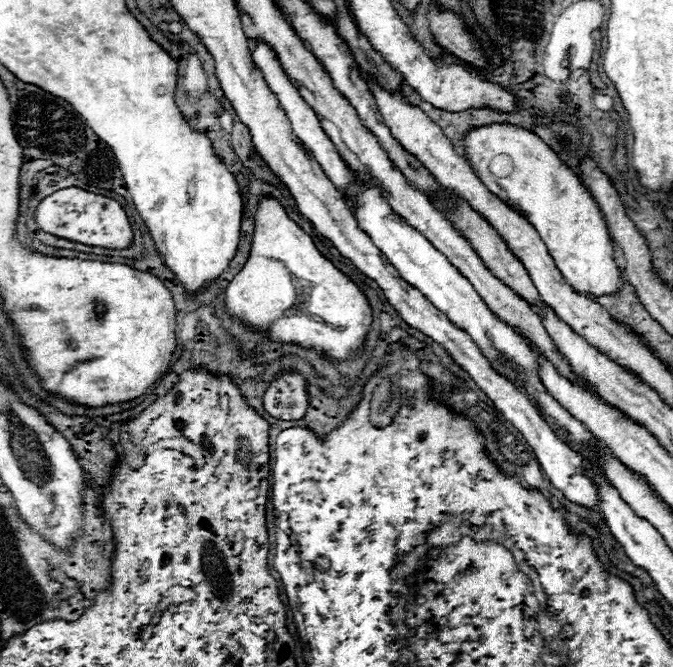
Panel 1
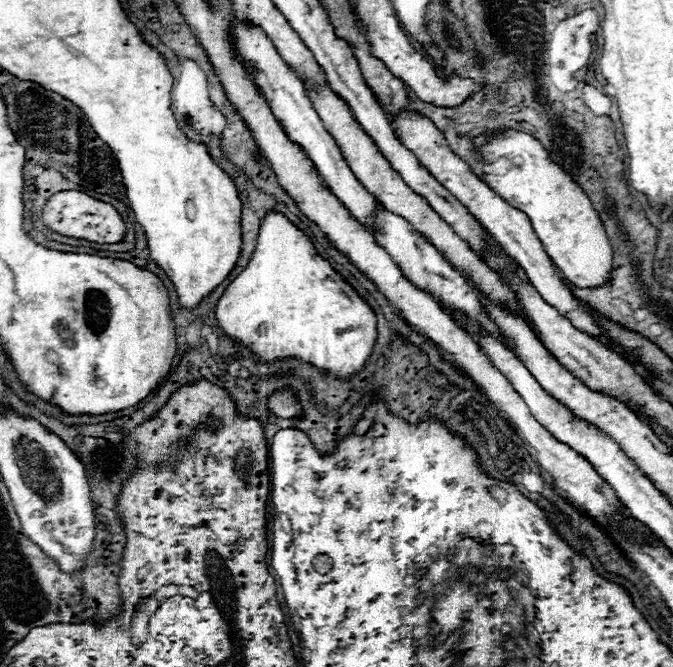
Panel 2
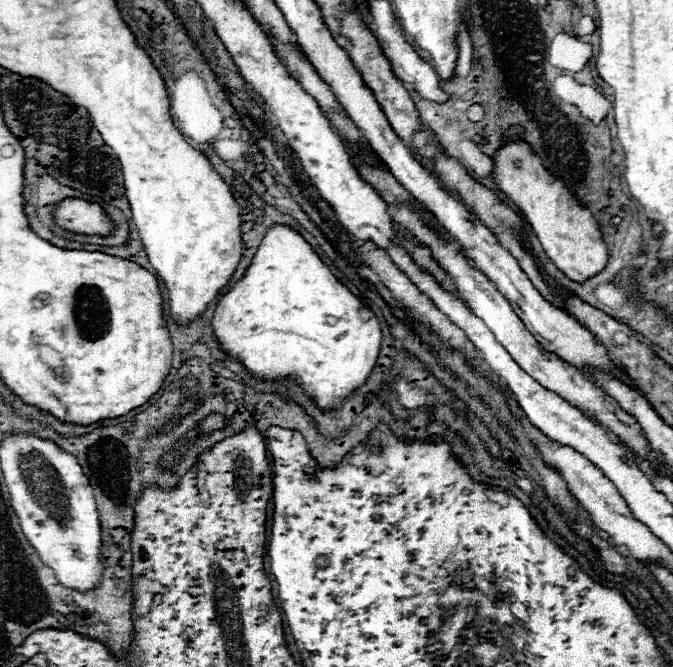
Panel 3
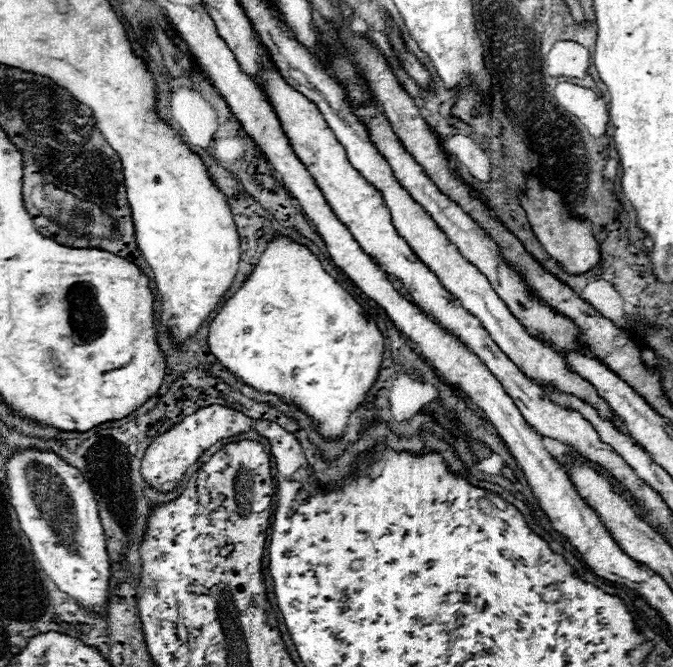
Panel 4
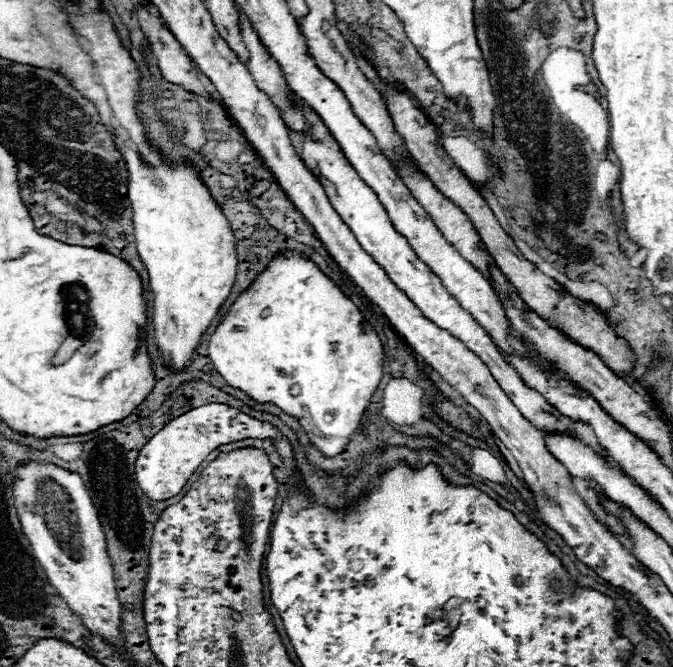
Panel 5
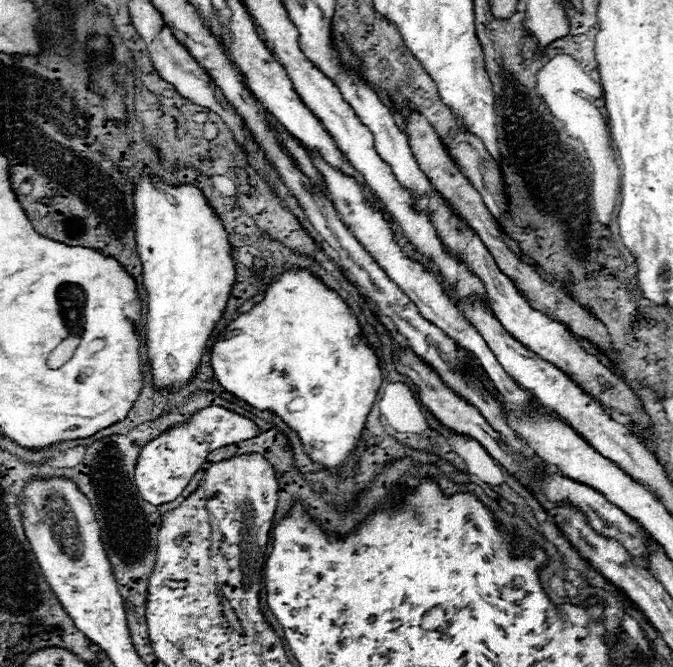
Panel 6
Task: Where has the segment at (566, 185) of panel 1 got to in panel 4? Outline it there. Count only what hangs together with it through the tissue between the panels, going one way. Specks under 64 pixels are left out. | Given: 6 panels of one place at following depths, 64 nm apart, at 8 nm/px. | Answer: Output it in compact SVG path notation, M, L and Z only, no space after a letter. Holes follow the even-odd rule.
M538 176L526 178L526 192L524 192L524 196L520 196L520 202L522 202L522 208L526 210L528 222L534 230L536 238L540 240L544 250L552 258L562 262L568 272L582 274L598 264L600 250L598 250L598 242L592 236L590 222L570 216L566 206L562 204L562 196L558 192L554 192L552 188L548 188L546 184L542 184L538 180Z

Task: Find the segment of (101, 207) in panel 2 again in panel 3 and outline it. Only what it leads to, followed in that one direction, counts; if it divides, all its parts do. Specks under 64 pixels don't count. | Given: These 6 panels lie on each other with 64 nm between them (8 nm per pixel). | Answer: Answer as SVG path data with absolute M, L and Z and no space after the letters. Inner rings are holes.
M66 198L56 210L56 220L62 228L80 234L108 234L114 230L114 224L104 214L104 210L98 204L90 204L86 200Z

